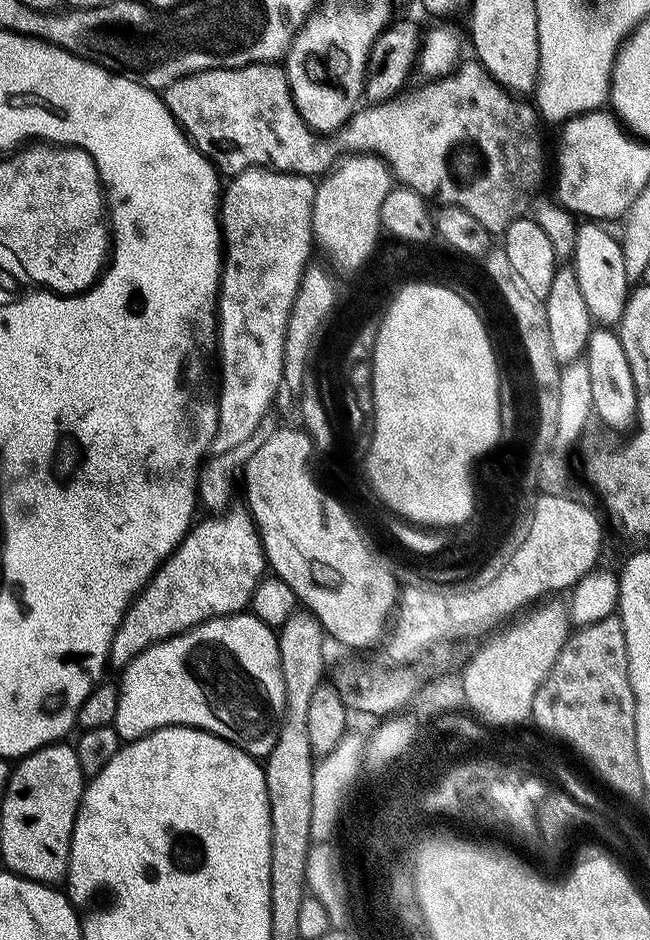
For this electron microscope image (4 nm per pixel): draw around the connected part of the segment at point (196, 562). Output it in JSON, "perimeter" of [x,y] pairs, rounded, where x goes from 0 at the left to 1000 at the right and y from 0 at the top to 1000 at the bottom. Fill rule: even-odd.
{"perimeter":[[[357,538],[318,551],[297,556],[280,578],[198,643],[166,693],[166,705],[174,712],[188,713],[231,687],[289,672],[331,655],[374,652],[386,644],[391,628],[409,612],[406,579],[392,550],[380,539]]]}

